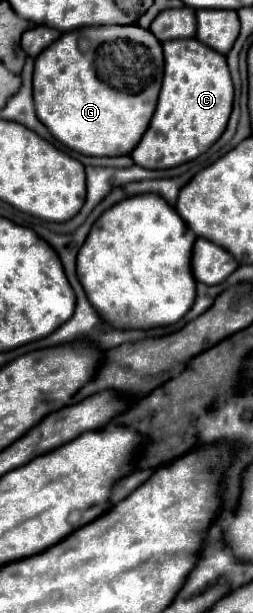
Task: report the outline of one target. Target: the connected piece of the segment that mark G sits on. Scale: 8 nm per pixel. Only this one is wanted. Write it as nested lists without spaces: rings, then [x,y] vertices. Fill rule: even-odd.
[[[138,24],[126,26],[84,26],[64,32],[48,50],[36,56],[34,64],[34,106],[36,116],[68,148],[88,156],[124,156],[130,154],[146,132],[156,108],[162,84],[162,44],[150,30]]]

